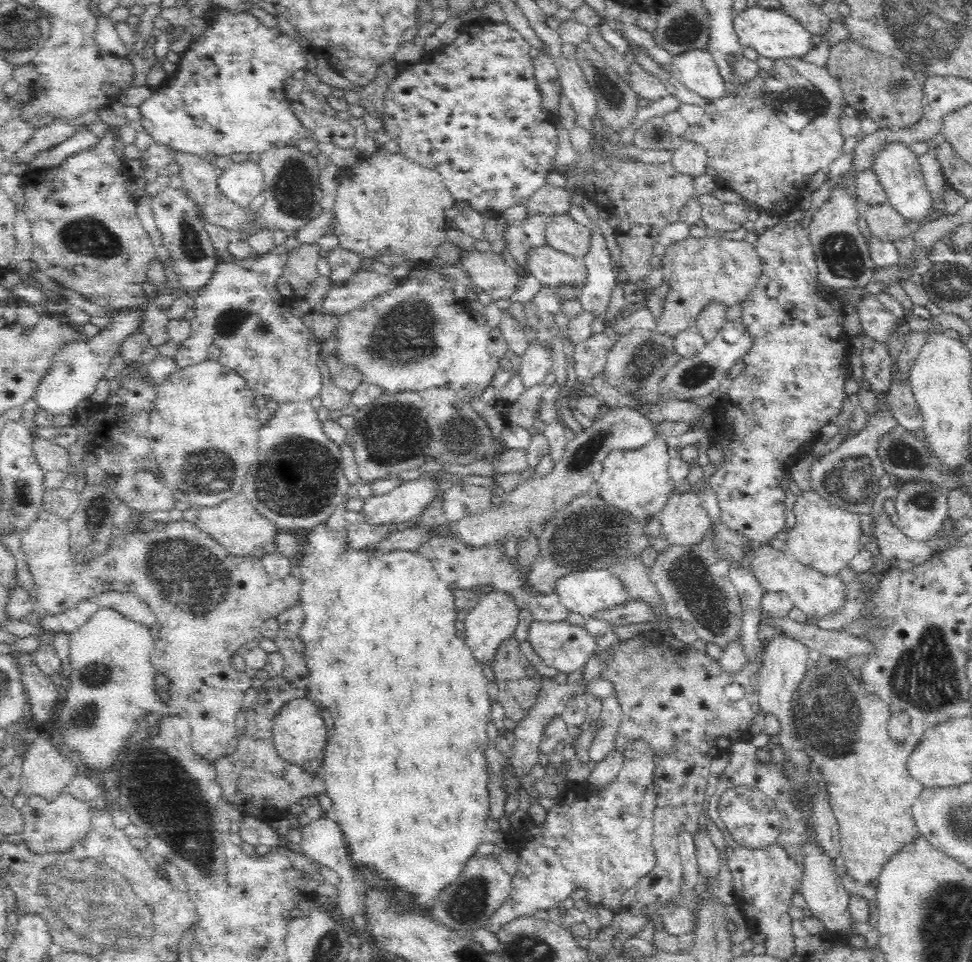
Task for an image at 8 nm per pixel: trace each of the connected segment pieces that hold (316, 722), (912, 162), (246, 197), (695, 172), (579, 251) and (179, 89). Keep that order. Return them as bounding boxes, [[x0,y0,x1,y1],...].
[[273,698,328,765],[871,143,936,225],[218,162,264,209],[670,140,707,177],[545,213,591,259],[140,8,310,157]]

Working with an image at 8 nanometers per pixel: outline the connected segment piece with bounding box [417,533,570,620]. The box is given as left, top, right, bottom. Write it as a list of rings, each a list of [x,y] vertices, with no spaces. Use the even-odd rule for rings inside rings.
[[[434,535],[434,538],[428,540],[428,543],[417,549],[418,553],[422,553],[431,560],[434,572],[440,577],[440,580],[448,583],[453,588],[474,588],[474,586],[493,587],[493,590],[501,590],[507,592],[516,602],[520,609],[527,606],[536,620],[566,620],[569,610],[562,604],[558,593],[552,591],[552,606],[548,606],[546,612],[538,610],[536,606],[535,594],[526,593],[522,587],[522,573],[516,569],[517,559],[512,560],[506,557],[501,546],[494,546],[492,550],[482,548],[480,550],[471,550],[466,544],[460,540],[455,540],[452,535],[441,536]]]

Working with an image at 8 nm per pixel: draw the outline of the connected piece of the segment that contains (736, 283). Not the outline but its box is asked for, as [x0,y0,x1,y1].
[656,233,763,337]

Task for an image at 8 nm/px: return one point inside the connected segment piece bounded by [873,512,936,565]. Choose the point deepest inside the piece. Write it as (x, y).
(892, 543)

